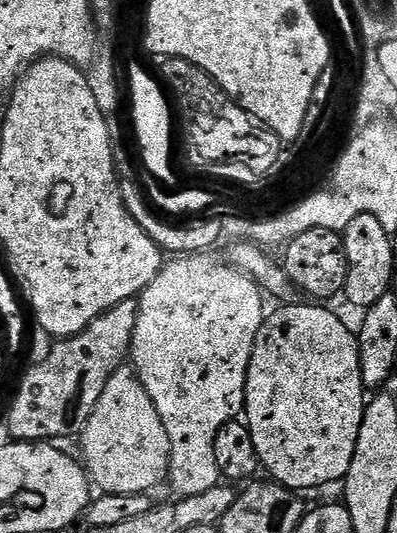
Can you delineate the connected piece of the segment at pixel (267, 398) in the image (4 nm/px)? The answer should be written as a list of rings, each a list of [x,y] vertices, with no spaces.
[[[324,304],[281,305],[266,316],[251,351],[245,384],[243,421],[251,431],[258,462],[272,480],[294,491],[317,489],[332,481],[344,482],[367,404],[367,390],[359,371],[356,332],[321,305]]]

